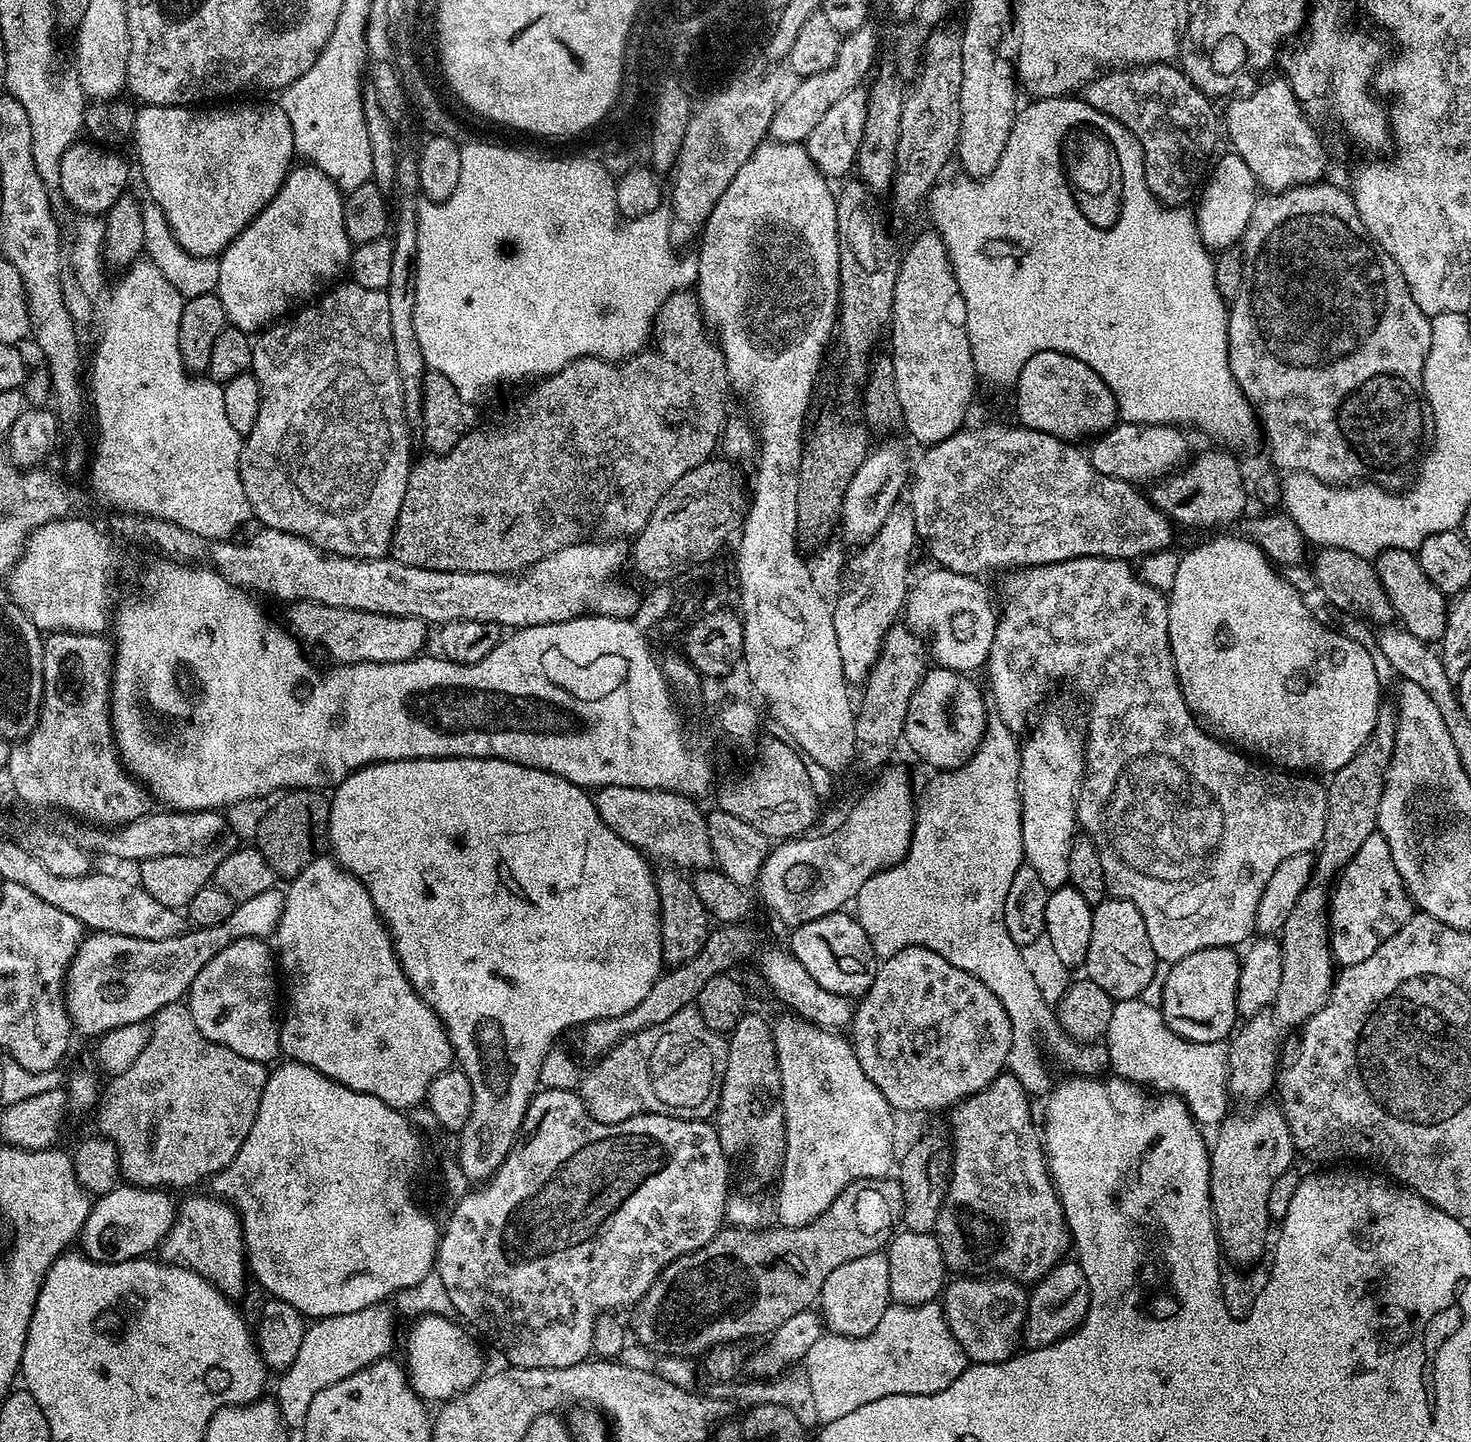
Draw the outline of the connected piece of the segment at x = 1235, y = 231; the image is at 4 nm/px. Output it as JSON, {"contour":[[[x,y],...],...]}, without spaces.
{"contour":[[[1227,155],[1211,165],[1199,193],[1200,205],[1195,205],[1194,208],[1200,241],[1209,250],[1228,250],[1243,241],[1250,214],[1258,199],[1256,176],[1250,170],[1250,166],[1246,166],[1246,162],[1242,162],[1238,155]]]}

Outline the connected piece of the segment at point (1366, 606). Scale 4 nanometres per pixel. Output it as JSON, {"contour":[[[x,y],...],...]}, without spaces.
{"contour":[[[1320,548],[1317,556],[1310,560],[1310,567],[1319,595],[1325,596],[1336,608],[1344,612],[1353,612],[1356,616],[1369,616],[1376,626],[1388,626],[1393,623],[1394,613],[1390,598],[1378,578],[1373,561],[1366,556],[1350,554],[1350,550]]]}

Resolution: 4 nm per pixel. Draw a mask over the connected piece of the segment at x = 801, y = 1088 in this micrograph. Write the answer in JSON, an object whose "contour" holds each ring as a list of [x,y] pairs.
{"contour":[[[803,1018],[791,1019],[775,1021],[772,1024],[772,1037],[774,1038],[774,1046],[778,1054],[778,1070],[780,1071],[780,1101],[784,1107],[784,1129],[786,1130],[784,1166],[781,1168],[778,1177],[780,1189],[776,1192],[776,1212],[774,1208],[774,1216],[780,1219],[777,1221],[783,1227],[801,1228],[810,1222],[814,1222],[814,1218],[821,1216],[826,1210],[826,1206],[830,1206],[830,1202],[834,1202],[834,1198],[838,1198],[838,1194],[842,1194],[842,1190],[846,1190],[846,1186],[850,1186],[856,1180],[879,1180],[887,1177],[891,1173],[888,1172],[891,1168],[893,1171],[894,1156],[892,1160],[892,1139],[896,1136],[895,1118],[897,1119],[897,1117],[894,1115],[894,1110],[886,1102],[884,1095],[878,1090],[878,1086],[874,1086],[874,1082],[870,1082],[870,1078],[866,1078],[866,1074],[858,1062],[856,1052],[852,1049],[847,1035],[830,1028],[820,1028],[817,1024],[811,1024],[809,1020]]]}

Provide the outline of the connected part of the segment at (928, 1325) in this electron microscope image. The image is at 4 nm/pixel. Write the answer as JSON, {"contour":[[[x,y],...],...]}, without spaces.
{"contour":[[[932,1301],[917,1305],[890,1304],[881,1321],[866,1336],[838,1336],[836,1333],[820,1336],[804,1355],[802,1368],[807,1372],[819,1423],[825,1424],[891,1394],[933,1396],[940,1390],[946,1390],[959,1374],[965,1372],[969,1363],[965,1351],[949,1328],[943,1305]]]}

